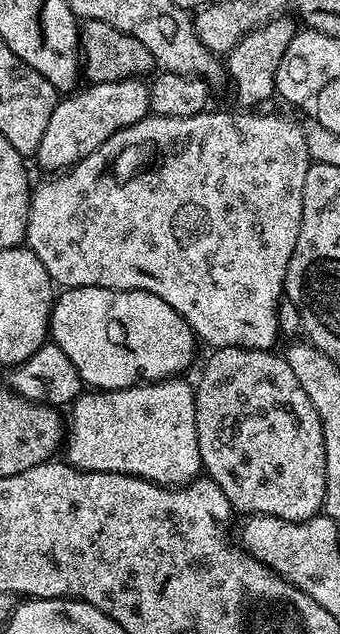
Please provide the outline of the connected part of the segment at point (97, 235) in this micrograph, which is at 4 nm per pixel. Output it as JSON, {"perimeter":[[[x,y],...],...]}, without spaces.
{"perimeter":[[[236,112],[240,114],[212,113],[195,114],[189,118],[146,117],[132,126],[127,126],[124,130],[119,130],[114,136],[110,136],[110,140],[106,140],[106,144],[102,144],[102,148],[90,152],[90,156],[86,156],[80,162],[75,162],[67,170],[57,173],[55,176],[45,177],[48,179],[37,190],[35,187],[30,194],[26,245],[28,249],[36,253],[38,260],[42,260],[42,268],[46,268],[46,272],[52,277],[52,281],[57,287],[97,286],[98,288],[110,288],[111,290],[145,290],[162,300],[166,300],[166,304],[170,304],[170,308],[174,308],[174,312],[178,312],[184,317],[186,324],[190,324],[190,328],[196,333],[197,339],[201,343],[209,342],[209,347],[237,346],[247,350],[272,350],[275,347],[276,337],[280,334],[280,318],[276,313],[280,310],[280,298],[282,302],[282,295],[284,294],[286,272],[290,264],[290,256],[294,256],[294,248],[298,244],[298,232],[302,228],[302,190],[306,184],[306,176],[308,175],[308,167],[310,165],[308,136],[303,125],[300,127],[298,123],[291,122],[288,118],[279,118],[276,114],[260,114],[264,112]]]}

